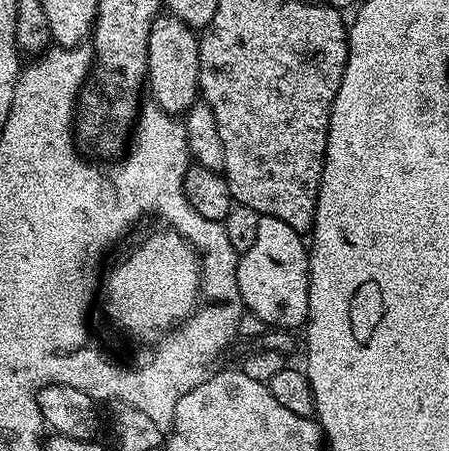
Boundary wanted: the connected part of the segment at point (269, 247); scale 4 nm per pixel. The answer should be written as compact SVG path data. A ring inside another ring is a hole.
M262 215L256 221L254 243L246 251L242 250L237 260L237 280L244 310L259 317L269 329L304 328L309 318L309 247L306 240L304 243L302 232L291 229L291 225L279 221L279 217Z

